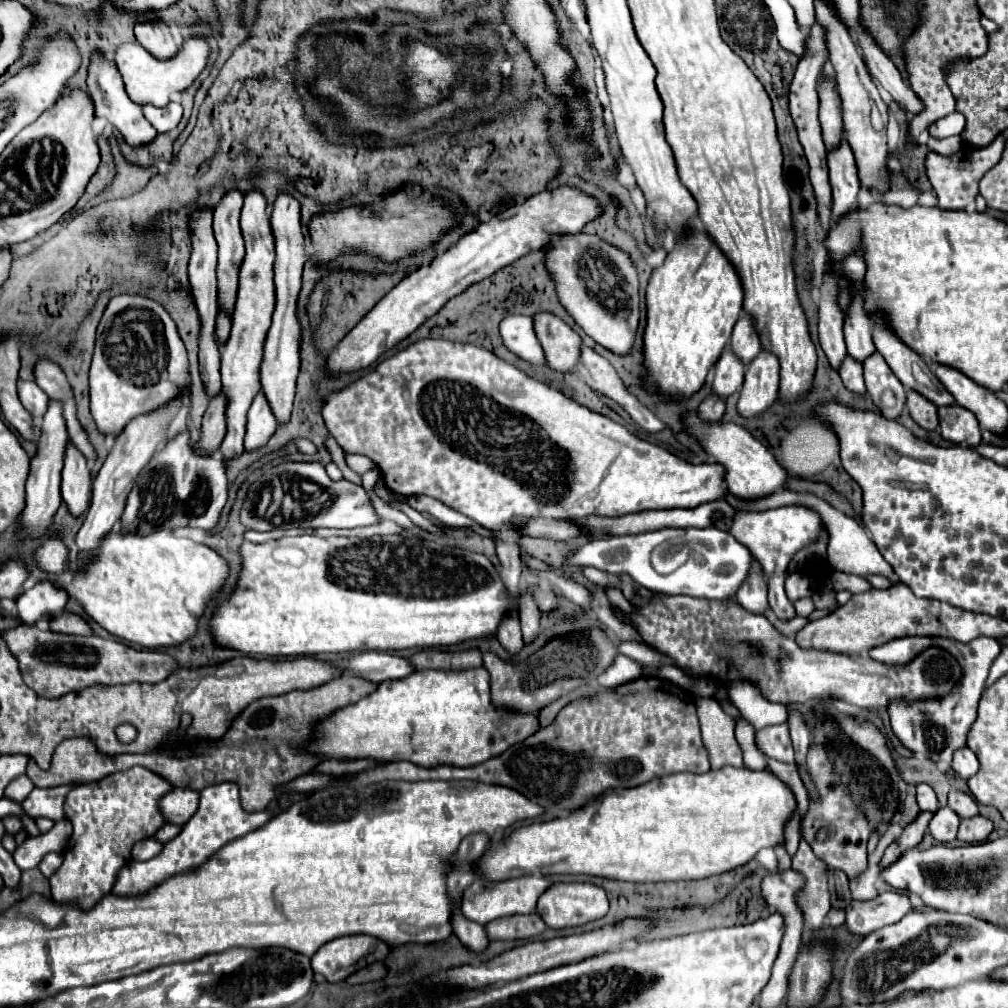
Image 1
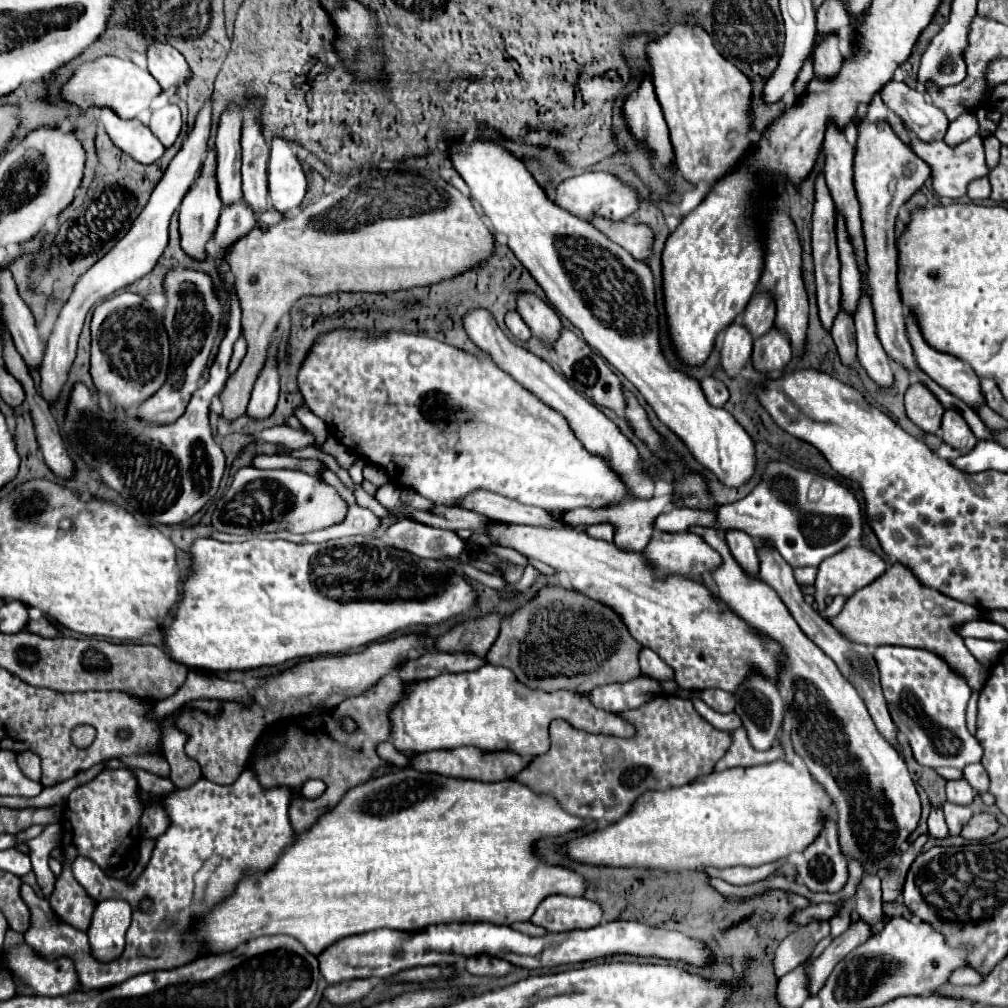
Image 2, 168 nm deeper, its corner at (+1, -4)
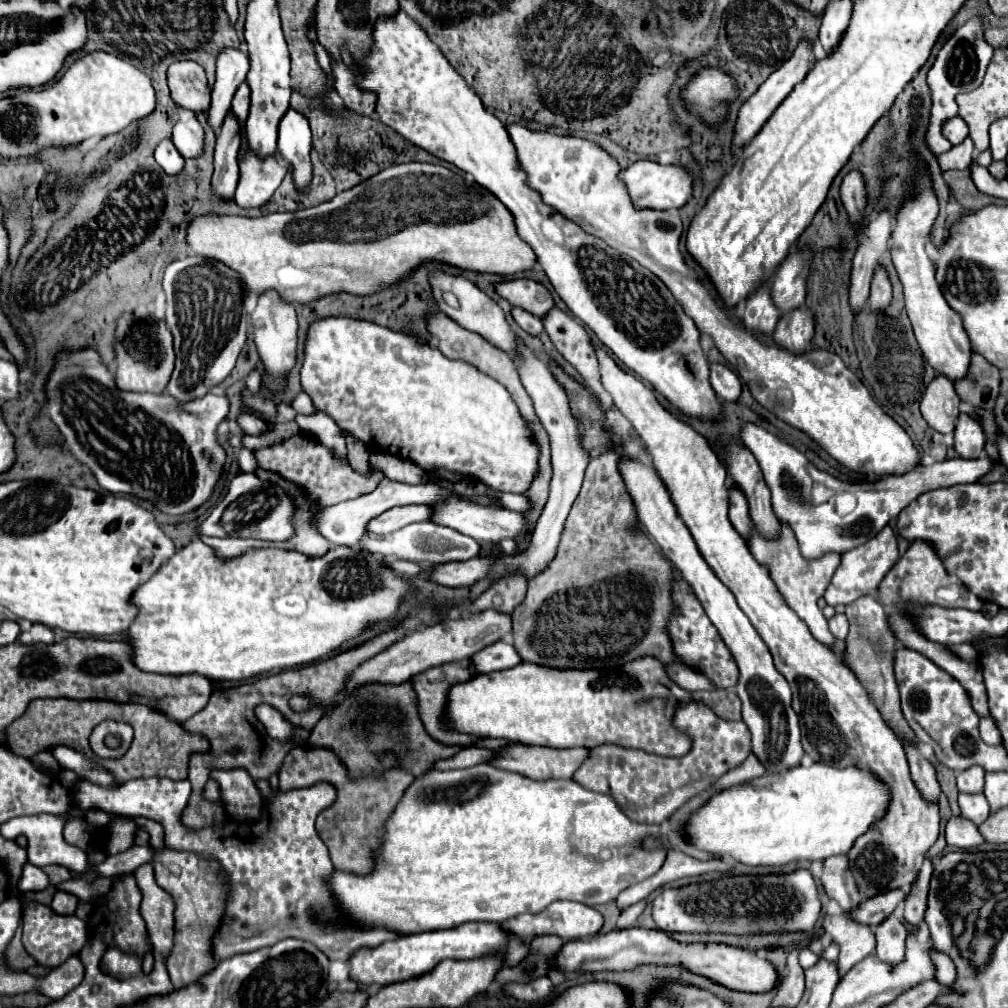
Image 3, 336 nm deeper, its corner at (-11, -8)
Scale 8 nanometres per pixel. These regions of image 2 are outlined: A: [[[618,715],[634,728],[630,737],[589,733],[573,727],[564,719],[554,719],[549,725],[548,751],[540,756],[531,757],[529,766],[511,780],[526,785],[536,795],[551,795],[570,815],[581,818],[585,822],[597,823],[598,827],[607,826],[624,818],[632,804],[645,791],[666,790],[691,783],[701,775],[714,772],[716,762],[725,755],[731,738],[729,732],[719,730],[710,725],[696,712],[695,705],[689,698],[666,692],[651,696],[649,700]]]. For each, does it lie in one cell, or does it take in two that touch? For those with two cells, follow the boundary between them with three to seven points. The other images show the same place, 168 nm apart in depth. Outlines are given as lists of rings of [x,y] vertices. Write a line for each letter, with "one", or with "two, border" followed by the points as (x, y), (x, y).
A: one

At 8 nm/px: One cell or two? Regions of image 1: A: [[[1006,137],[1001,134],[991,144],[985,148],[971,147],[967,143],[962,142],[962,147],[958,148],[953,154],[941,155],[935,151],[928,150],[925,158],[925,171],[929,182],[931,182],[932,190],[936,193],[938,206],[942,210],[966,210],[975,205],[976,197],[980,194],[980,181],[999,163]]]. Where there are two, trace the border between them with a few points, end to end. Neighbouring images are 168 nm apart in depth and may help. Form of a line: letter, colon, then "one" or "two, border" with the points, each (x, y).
A: one

